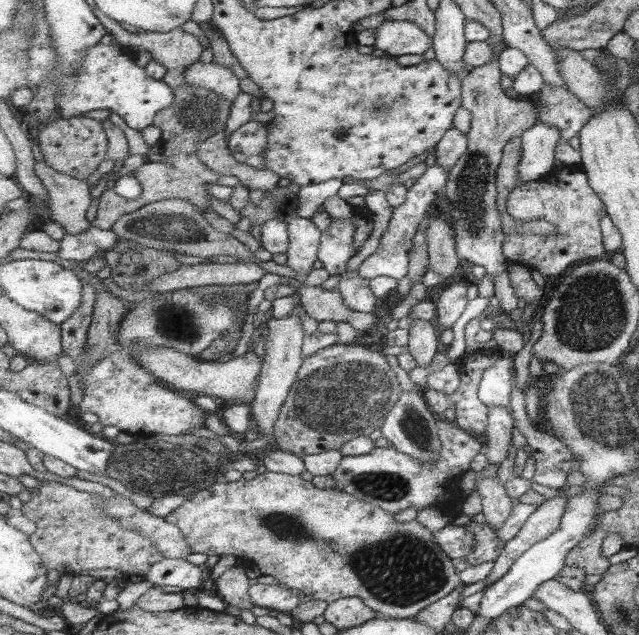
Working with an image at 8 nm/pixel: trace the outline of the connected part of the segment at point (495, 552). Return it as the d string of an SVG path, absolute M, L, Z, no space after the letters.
M471 521L464 527L468 527L468 530L472 530L476 534L475 550L466 559L470 566L495 562L501 556L507 542L499 538L498 531L492 530L485 522Z

